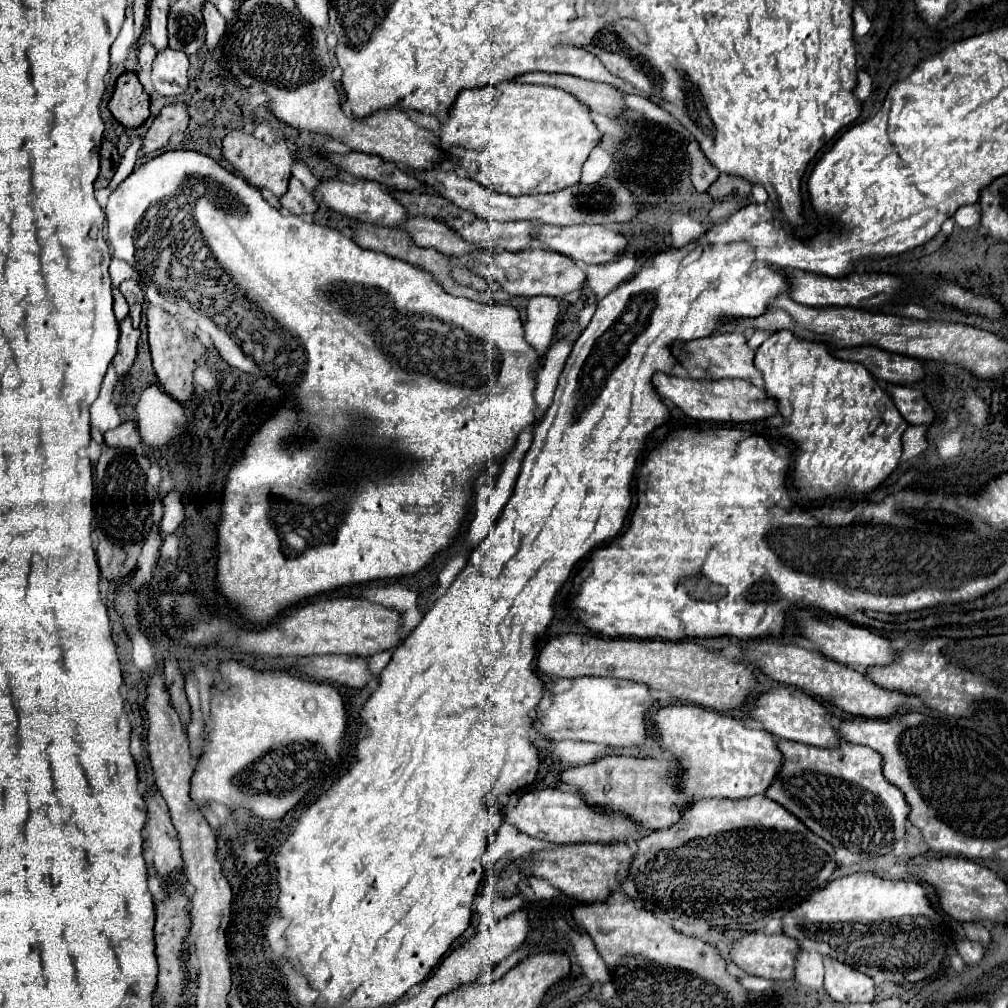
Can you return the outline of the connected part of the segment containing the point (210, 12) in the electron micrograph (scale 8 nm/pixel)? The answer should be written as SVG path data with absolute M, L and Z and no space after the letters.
M210 1L204 5L204 25L206 25L206 47L208 51L214 53L220 49L220 41L226 31L226 21Z

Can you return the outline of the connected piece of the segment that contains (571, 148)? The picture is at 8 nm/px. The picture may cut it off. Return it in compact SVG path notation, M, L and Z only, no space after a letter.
M504 81L486 85L482 89L460 91L448 117L442 121L440 145L448 155L458 159L462 169L470 171L472 179L494 191L520 197L556 193L578 183L582 165L590 151L600 143L600 137L602 135L590 117L590 109L570 93L548 85Z

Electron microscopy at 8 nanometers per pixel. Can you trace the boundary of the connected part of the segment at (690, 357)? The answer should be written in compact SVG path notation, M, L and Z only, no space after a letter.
M716 333L698 341L676 343L672 351L692 379L762 379L754 367L754 351L742 333Z

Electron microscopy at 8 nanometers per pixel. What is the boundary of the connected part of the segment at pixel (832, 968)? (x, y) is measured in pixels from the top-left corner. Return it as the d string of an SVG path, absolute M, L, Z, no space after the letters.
M824 957L826 977L824 989L838 1003L872 1003L876 997L876 985L868 975L860 975L860 971Z

